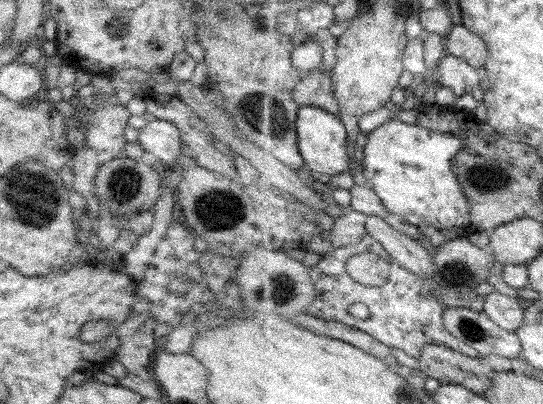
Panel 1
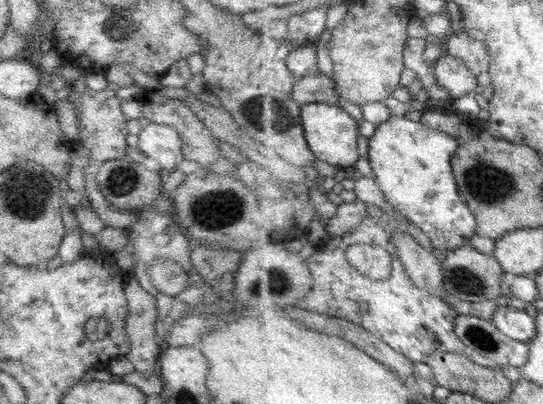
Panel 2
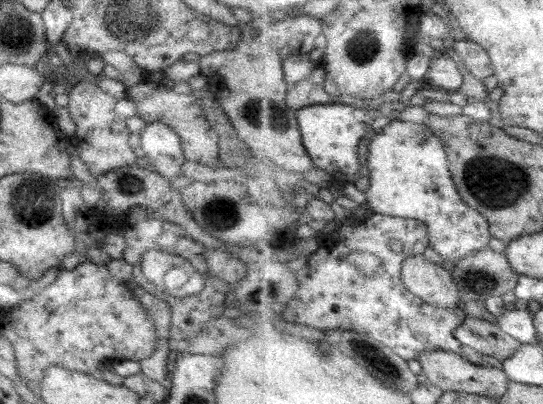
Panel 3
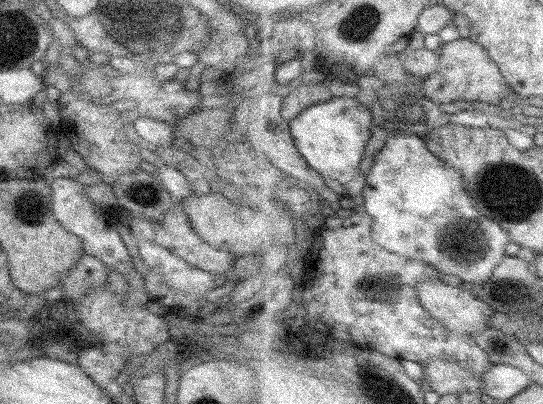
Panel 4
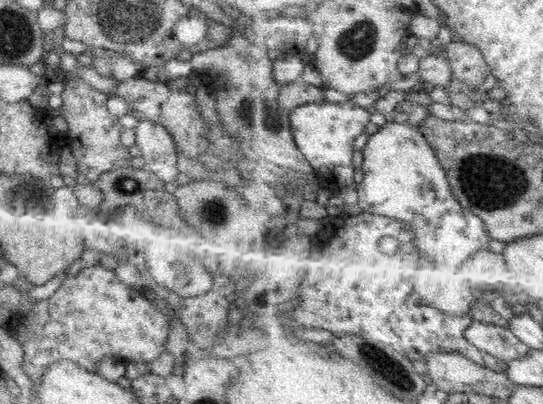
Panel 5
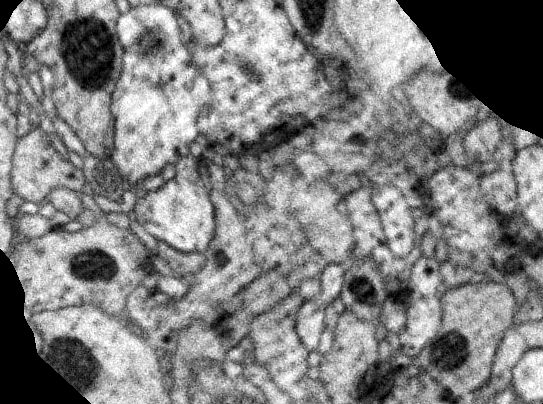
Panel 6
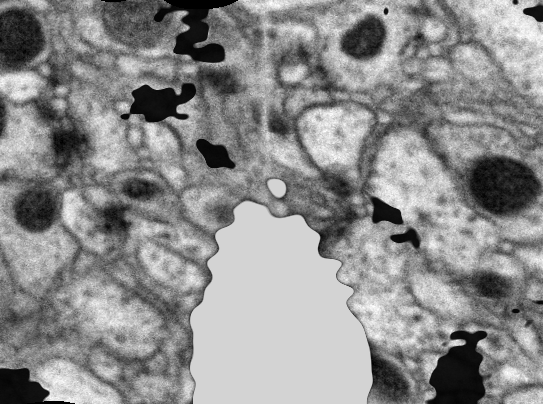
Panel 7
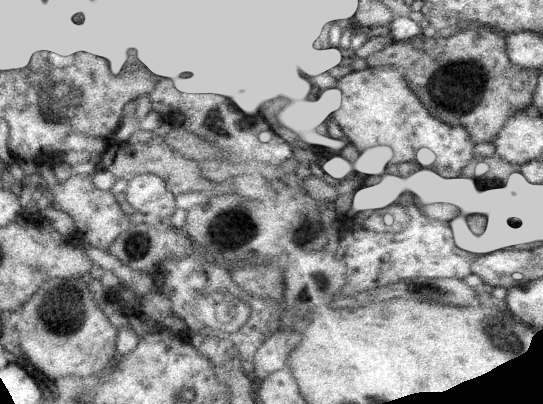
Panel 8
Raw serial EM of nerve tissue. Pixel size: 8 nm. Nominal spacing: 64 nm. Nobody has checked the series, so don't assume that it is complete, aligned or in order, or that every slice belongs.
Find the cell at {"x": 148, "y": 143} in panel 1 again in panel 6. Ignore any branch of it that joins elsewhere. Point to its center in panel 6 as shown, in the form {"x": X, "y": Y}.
{"x": 310, "y": 322}

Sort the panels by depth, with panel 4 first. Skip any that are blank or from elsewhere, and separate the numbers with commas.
4, 6, 7, 5, 3, 8, 2, 1

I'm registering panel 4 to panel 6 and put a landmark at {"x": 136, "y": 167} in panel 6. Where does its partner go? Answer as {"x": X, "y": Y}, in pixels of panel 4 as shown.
{"x": 393, "y": 148}

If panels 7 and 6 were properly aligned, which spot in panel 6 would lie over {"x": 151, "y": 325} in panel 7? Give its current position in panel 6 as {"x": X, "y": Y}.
{"x": 445, "y": 190}

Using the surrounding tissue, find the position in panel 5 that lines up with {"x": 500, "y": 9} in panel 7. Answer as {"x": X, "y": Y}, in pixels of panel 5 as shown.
{"x": 493, "y": 8}

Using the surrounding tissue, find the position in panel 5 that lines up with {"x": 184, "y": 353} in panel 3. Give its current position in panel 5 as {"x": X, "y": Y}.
{"x": 191, "y": 354}

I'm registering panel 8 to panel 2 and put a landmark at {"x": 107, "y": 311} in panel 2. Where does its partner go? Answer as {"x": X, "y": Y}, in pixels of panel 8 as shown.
{"x": 186, "y": 375}

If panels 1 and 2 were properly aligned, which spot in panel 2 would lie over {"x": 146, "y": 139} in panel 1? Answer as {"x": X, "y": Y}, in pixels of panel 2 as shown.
{"x": 144, "y": 141}

